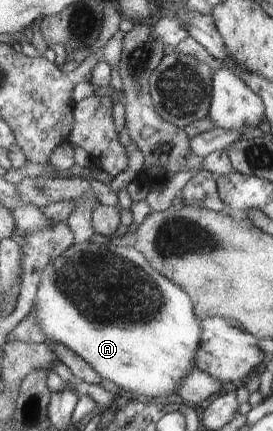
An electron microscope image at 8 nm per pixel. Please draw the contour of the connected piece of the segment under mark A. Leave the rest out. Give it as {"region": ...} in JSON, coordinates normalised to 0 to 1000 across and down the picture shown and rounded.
{"region":[[[271,566],[161,629],[136,703],[139,745],[172,791],[267,810],[366,865],[374,879],[396,879],[491,916],[557,923],[652,916],[659,893],[674,893],[689,870],[718,856],[744,763],[714,701],[685,673],[601,643],[495,568]]]}

